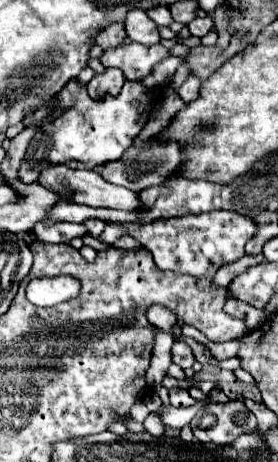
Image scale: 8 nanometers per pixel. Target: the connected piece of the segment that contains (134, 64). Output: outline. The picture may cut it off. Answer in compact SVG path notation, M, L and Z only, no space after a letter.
M130 42L118 48L106 50L100 60L104 66L120 68L128 80L142 80L154 70L158 62L162 62L168 56L170 52L162 44L146 48L136 42Z

